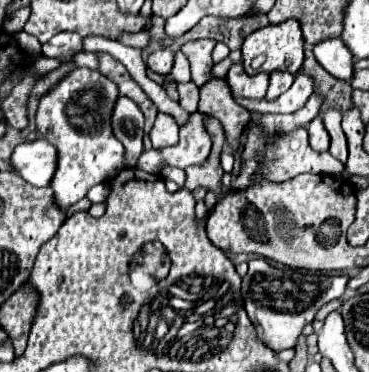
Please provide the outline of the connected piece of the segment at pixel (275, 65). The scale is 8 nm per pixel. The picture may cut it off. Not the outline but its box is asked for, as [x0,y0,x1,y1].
[242,18,304,74]

